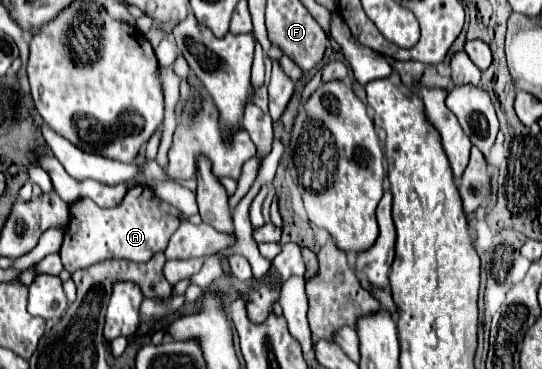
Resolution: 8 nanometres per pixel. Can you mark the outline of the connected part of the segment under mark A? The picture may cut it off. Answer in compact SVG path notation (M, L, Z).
M134 186L132 190L128 190L120 206L108 210L92 204L92 200L88 198L80 198L70 208L70 224L64 232L60 258L68 272L76 272L78 268L88 268L108 258L146 262L152 258L154 252L166 248L170 236L184 220L186 216L178 208L160 200L146 186Z

